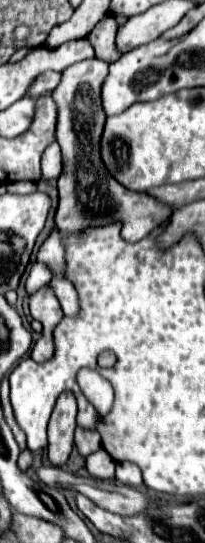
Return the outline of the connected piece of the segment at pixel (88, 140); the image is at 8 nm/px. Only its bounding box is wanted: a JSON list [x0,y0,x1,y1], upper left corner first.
[53,57,171,243]

